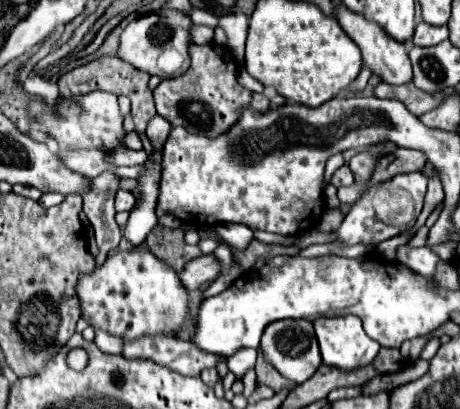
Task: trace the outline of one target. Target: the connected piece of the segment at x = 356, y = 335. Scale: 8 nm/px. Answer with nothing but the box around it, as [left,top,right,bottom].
[312,317,380,369]

